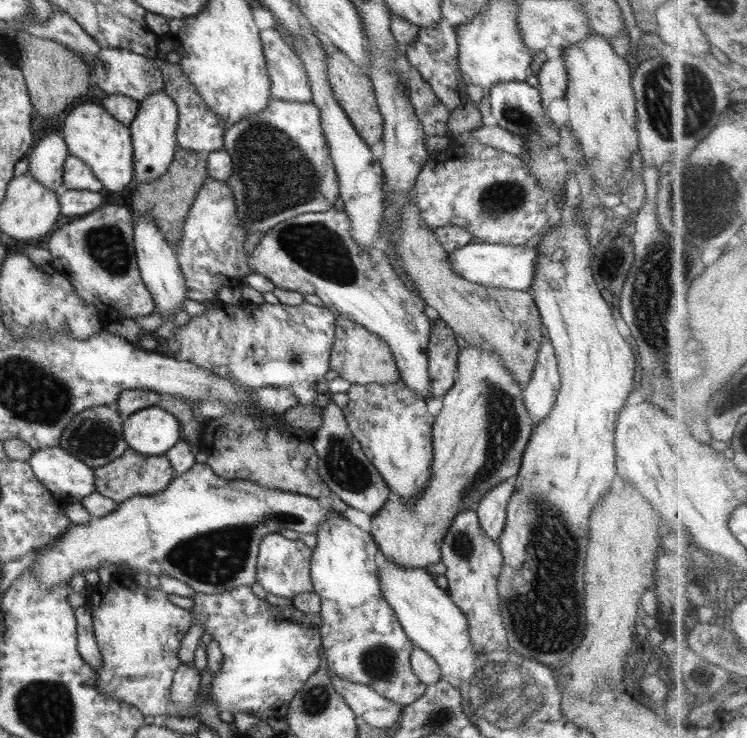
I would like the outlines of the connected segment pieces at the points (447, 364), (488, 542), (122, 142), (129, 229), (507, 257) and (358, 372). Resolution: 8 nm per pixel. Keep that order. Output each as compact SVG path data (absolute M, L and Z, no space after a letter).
M431 320L430 344L427 346L430 392L434 398L444 396L454 384L457 374L457 351L455 332L442 321Z
M475 508L464 509L463 512L456 514L440 545L441 564L447 569L446 592L452 602L466 615L470 641L476 653L510 649L510 644L506 642L502 612L498 606L496 584L503 566L502 551L498 546L499 544L494 539L486 537L483 527L480 527Z
M80 104L71 108L62 126L69 154L84 161L110 192L122 192L134 178L133 143L129 126L113 118L98 104Z
M102 206L70 224L58 226L48 240L53 265L70 279L78 297L98 309L104 326L112 320L146 316L154 312L154 299L142 282L133 240L134 218L126 206Z
M472 243L454 250L448 254L448 261L454 273L467 281L478 283L485 287L508 290L530 290L534 284L536 270L537 247L528 248L525 245L499 245L488 243Z
M338 316L335 322L335 341L331 348L330 370L338 372L351 385L369 385L376 383L388 385L400 379L397 364L390 353L387 342L377 334L356 324L349 318Z

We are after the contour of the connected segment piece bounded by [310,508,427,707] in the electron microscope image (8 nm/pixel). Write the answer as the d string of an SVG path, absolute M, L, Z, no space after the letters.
M331 508L328 510L329 516L316 529L317 544L312 549L310 557L313 592L320 597L322 603L319 612L321 619L319 634L328 668L332 669L338 677L370 686L383 698L394 702L394 705L408 706L424 695L427 685L418 679L410 666L410 651L415 647L414 642L404 632L394 609L390 608L383 598L378 578L379 566L381 566L379 563L380 549L370 533L353 525L340 513L332 515Z

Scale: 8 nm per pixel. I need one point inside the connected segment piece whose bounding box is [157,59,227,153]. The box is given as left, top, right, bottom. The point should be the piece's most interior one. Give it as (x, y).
(199, 130)

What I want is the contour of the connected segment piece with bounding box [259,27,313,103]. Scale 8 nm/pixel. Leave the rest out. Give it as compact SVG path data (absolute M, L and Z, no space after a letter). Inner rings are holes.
M274 28L259 31L274 99L310 103L311 87L306 68L296 51Z

